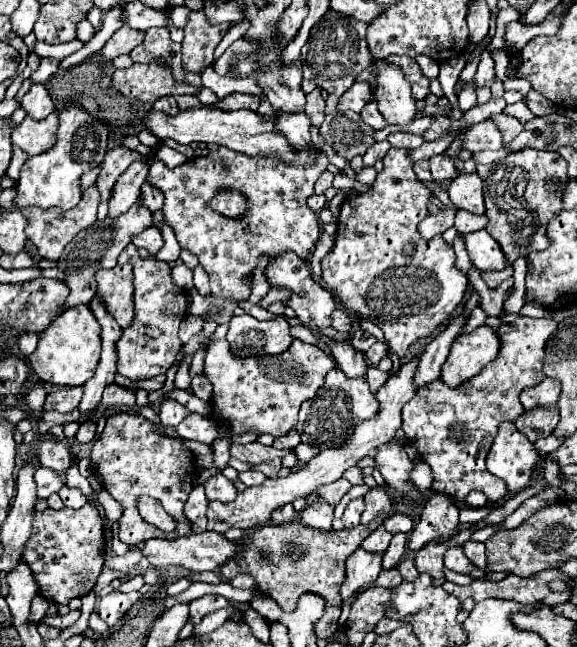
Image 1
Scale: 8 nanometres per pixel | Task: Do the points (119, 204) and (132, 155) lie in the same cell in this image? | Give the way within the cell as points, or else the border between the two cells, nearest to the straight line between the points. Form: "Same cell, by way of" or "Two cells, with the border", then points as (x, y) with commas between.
Two cells, with the border (109, 203), (111, 198), (111, 191), (113, 190), (113, 187), (116, 185), (118, 178), (130, 167), (130, 164), (137, 162), (139, 159), (144, 159)

